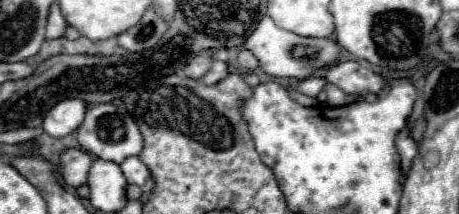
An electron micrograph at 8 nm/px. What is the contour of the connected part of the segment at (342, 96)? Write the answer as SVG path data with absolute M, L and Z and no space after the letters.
M326 83L324 91L326 91L326 95L328 95L326 103L332 105L332 107L340 107L340 105L346 105L346 103L352 103L352 101L354 101L352 95L346 95L344 91L340 91L338 87L334 87L334 85L330 85L330 83Z

